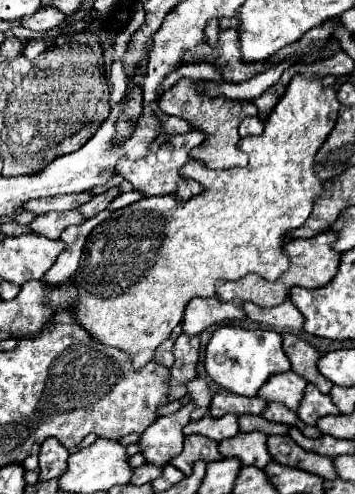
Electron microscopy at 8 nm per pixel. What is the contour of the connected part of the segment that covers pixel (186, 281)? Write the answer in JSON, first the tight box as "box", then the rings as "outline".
{"box":[73,73,339,369],"outline":[[[297,73],[285,95],[279,99],[279,103],[275,105],[275,109],[271,111],[271,115],[267,117],[265,121],[265,131],[263,135],[259,137],[245,137],[239,141],[239,147],[241,151],[249,153],[249,163],[247,167],[231,167],[231,169],[223,169],[223,171],[213,171],[211,167],[207,167],[205,163],[199,163],[195,159],[187,161],[185,167],[181,167],[181,175],[183,177],[189,177],[189,179],[195,179],[199,181],[201,185],[205,185],[205,191],[187,199],[187,201],[179,201],[171,195],[163,195],[163,197],[143,197],[141,201],[133,203],[133,205],[127,205],[123,209],[117,209],[111,213],[109,219],[105,219],[101,225],[97,225],[91,235],[87,237],[87,243],[85,243],[85,249],[83,249],[83,255],[81,255],[81,265],[73,277],[73,281],[79,285],[79,297],[77,297],[77,303],[75,303],[75,317],[79,321],[79,325],[83,325],[93,337],[99,337],[101,343],[105,345],[115,345],[123,351],[127,351],[131,355],[131,361],[133,361],[133,367],[135,369],[141,369],[143,365],[147,365],[151,359],[153,359],[153,353],[155,349],[165,341],[169,339],[173,327],[183,319],[183,309],[187,307],[187,303],[193,299],[193,297],[215,297],[215,287],[219,281],[237,281],[241,277],[245,277],[247,273],[257,273],[261,277],[265,277],[267,281],[275,281],[277,277],[281,277],[287,269],[289,269],[289,257],[285,255],[285,241],[287,241],[287,235],[291,231],[295,231],[297,227],[301,227],[307,217],[311,215],[311,209],[313,209],[313,201],[319,199],[319,195],[323,195],[323,181],[317,177],[315,173],[315,155],[317,155],[317,149],[321,149],[321,145],[325,143],[325,139],[329,137],[331,129],[335,127],[335,121],[337,121],[337,113],[339,113],[339,99],[337,99],[337,91],[333,85],[323,85],[321,77],[313,77],[313,79],[307,79],[305,75]]]}

